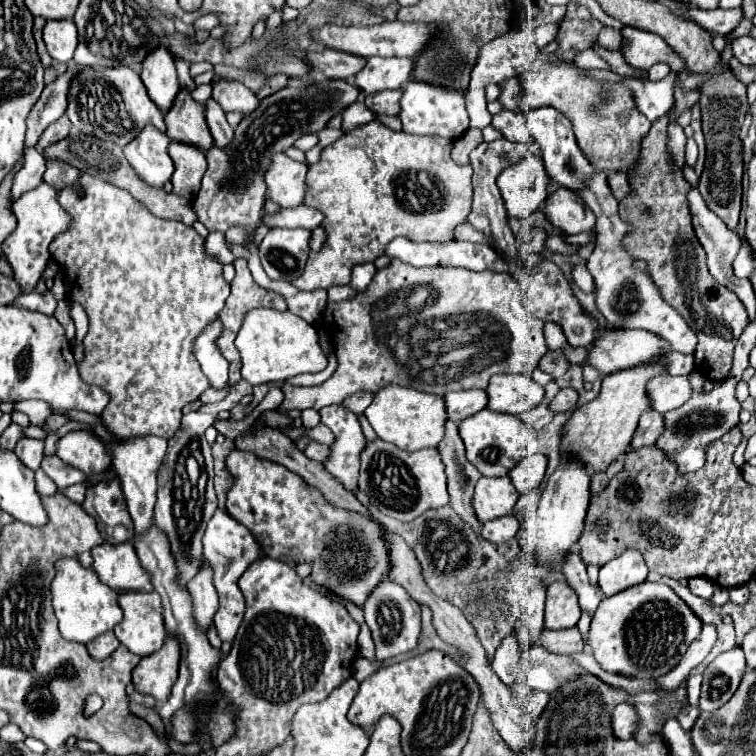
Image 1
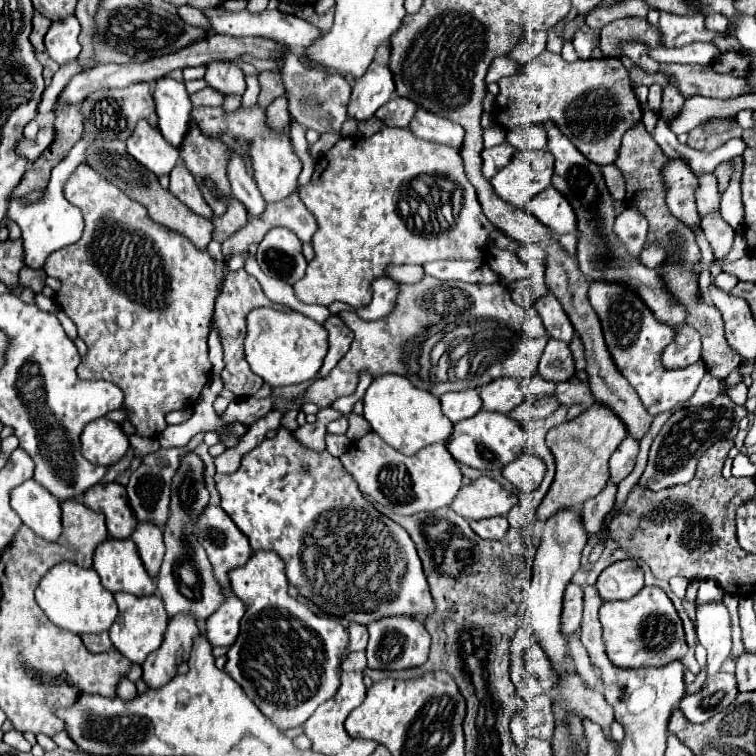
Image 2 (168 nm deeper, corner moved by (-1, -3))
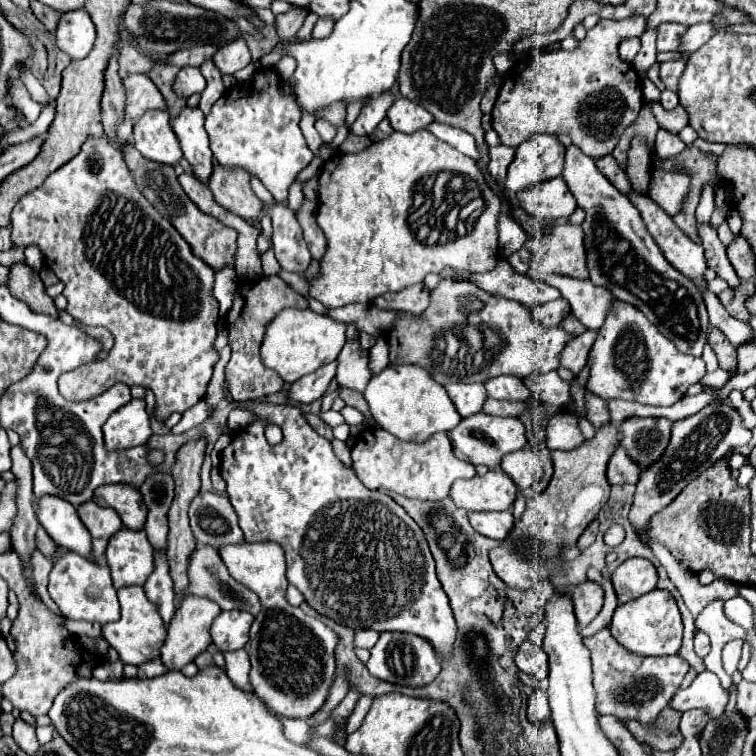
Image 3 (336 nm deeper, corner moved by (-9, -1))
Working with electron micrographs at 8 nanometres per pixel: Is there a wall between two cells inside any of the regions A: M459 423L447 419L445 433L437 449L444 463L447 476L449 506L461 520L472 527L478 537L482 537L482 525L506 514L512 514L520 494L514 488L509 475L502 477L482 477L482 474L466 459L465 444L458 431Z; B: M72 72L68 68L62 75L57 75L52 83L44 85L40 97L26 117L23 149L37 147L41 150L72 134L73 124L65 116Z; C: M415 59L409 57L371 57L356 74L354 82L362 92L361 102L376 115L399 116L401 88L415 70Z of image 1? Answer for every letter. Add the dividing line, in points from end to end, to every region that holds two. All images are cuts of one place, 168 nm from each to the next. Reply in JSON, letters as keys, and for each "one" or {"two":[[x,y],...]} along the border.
{"A":{"two":[[481,476],[474,486],[471,505],[477,517],[483,522]]},"B":{"two":[[64,115],[60,115],[39,136],[37,146]]},"C":{"two":[[400,89],[381,89],[373,94],[362,96]]}}

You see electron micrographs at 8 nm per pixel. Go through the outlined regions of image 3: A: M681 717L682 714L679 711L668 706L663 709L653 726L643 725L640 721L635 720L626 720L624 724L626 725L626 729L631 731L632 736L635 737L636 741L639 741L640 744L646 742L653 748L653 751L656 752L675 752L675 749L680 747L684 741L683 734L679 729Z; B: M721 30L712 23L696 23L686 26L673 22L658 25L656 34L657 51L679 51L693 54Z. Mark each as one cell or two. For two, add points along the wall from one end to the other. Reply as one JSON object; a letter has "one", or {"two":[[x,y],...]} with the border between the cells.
{"A":"one","B":{"two":[[688,26],[682,38],[678,50]]}}

